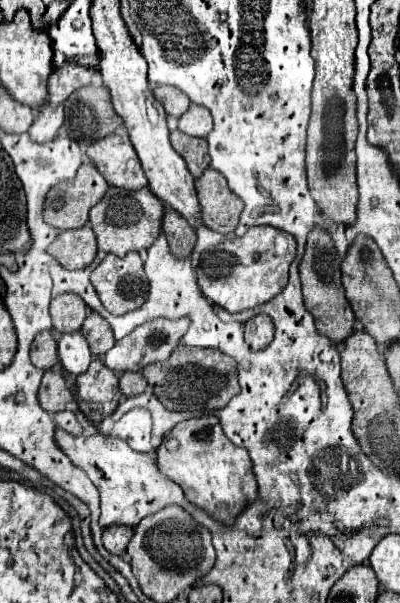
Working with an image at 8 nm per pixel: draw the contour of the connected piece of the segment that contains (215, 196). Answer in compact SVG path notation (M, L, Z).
M206 168L206 172L196 180L196 192L202 210L202 224L214 232L232 234L238 226L244 204L234 196L234 192L230 192L220 172Z

